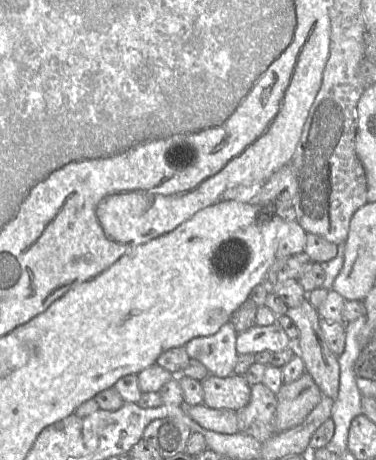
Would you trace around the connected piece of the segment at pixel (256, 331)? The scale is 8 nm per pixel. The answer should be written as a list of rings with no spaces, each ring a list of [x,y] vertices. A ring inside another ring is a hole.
[[[277,322],[268,326],[254,325],[238,333],[236,339],[238,355],[256,354],[261,351],[279,352],[293,345],[292,340]]]

